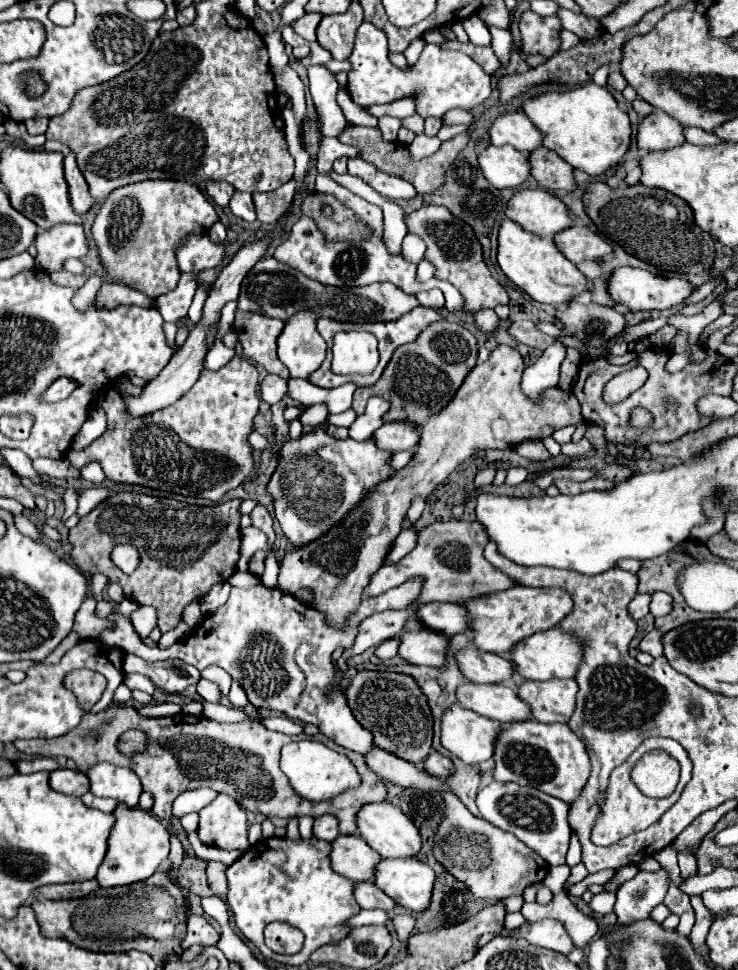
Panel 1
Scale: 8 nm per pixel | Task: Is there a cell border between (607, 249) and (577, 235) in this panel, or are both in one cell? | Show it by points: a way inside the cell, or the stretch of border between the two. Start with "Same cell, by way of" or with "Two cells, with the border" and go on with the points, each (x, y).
Same cell, by way of (592, 240)

